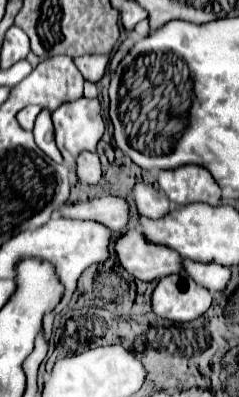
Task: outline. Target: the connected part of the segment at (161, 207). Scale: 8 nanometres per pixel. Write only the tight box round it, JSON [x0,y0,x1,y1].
[133,183,171,219]

